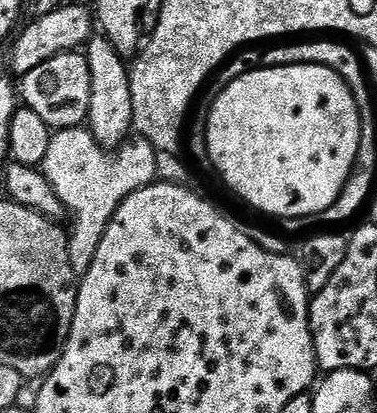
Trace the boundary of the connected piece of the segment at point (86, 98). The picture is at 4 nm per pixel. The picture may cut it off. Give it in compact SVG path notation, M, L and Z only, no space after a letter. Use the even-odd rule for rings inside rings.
M78 51L61 53L48 63L40 63L40 67L32 67L32 71L21 74L20 97L26 100L25 108L36 111L51 131L85 126L90 102L90 72L85 56Z

